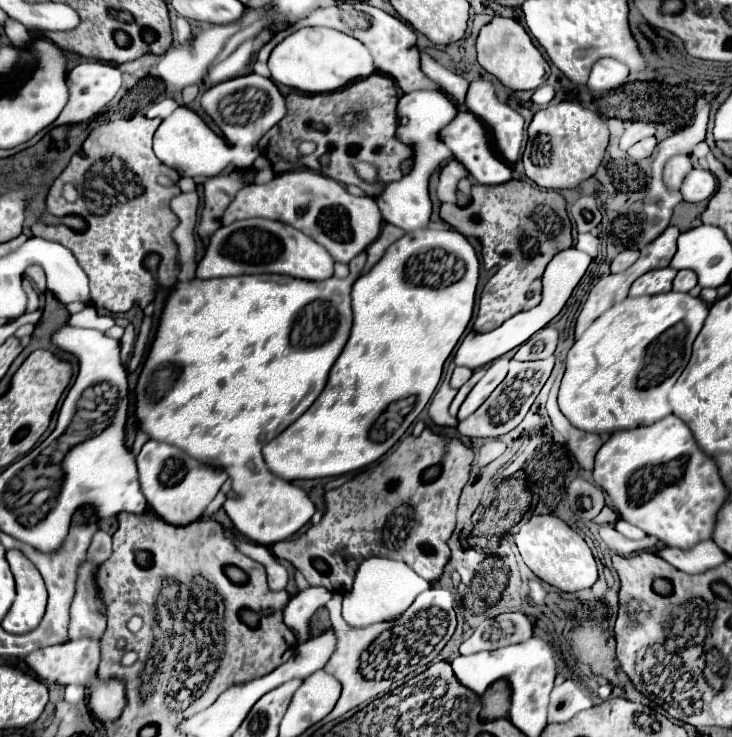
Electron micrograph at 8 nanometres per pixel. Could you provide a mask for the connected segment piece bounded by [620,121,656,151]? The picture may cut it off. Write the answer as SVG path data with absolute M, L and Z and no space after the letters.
M634 121L630 123L630 127L624 131L622 139L620 139L620 149L630 149L634 143L638 143L644 137L656 135L656 129L652 123L644 123L644 121Z

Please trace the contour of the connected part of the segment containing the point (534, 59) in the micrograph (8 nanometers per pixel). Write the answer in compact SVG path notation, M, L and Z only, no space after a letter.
M494 17L490 23L486 23L476 39L476 51L478 51L478 63L492 73L504 87L512 91L520 89L536 89L540 87L548 75L550 65L542 57L542 53L534 47L530 35L524 31L524 27L514 19Z

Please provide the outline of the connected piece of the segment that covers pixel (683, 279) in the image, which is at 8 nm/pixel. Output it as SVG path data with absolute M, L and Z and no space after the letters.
M678 271L674 279L674 291L690 291L696 285L696 273L694 271Z

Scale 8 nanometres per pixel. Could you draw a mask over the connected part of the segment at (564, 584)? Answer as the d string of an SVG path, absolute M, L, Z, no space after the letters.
M552 513L532 515L526 523L522 523L520 531L516 533L516 545L530 571L560 591L574 593L592 587L598 579L596 561L586 541Z

